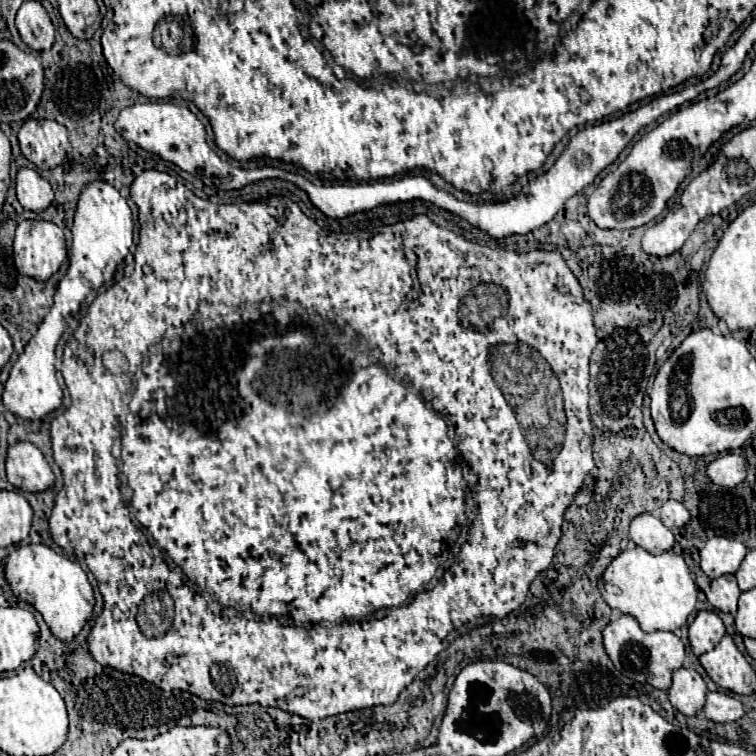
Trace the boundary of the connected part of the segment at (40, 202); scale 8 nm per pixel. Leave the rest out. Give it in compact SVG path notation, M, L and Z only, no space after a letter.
M32 168L18 170L16 194L18 194L18 202L22 204L22 208L32 210L32 212L46 210L54 200L54 192L52 192L52 186L48 184L48 180L44 180Z

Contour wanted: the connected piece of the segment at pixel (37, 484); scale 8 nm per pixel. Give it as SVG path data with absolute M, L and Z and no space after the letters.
M30 442L8 446L6 474L8 482L24 492L42 492L54 484L54 474L44 454Z

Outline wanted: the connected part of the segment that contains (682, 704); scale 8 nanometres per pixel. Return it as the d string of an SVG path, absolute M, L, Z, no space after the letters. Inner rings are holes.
M680 668L672 674L672 686L668 690L668 698L672 706L684 716L694 716L698 710L702 710L706 692L708 692L706 682L696 670Z

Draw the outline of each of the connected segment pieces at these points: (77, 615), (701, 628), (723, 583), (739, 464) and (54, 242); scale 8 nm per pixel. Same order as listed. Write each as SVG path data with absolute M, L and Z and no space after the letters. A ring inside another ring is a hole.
M28 544L14 548L6 558L4 574L12 592L20 600L30 602L42 614L50 632L58 640L72 640L90 620L94 608L94 592L86 572L78 562L56 554L50 546Z
M702 610L696 614L694 622L690 624L690 648L696 656L702 656L704 652L710 652L726 634L726 628L716 612Z
M728 574L728 576L720 576L720 578L712 580L708 602L724 614L734 614L738 596L740 596L740 588L736 584L736 578Z
M726 454L716 458L706 468L708 478L724 488L734 488L746 478L746 460L738 454Z
M24 220L16 226L14 264L24 276L48 280L66 260L64 232L46 220Z

